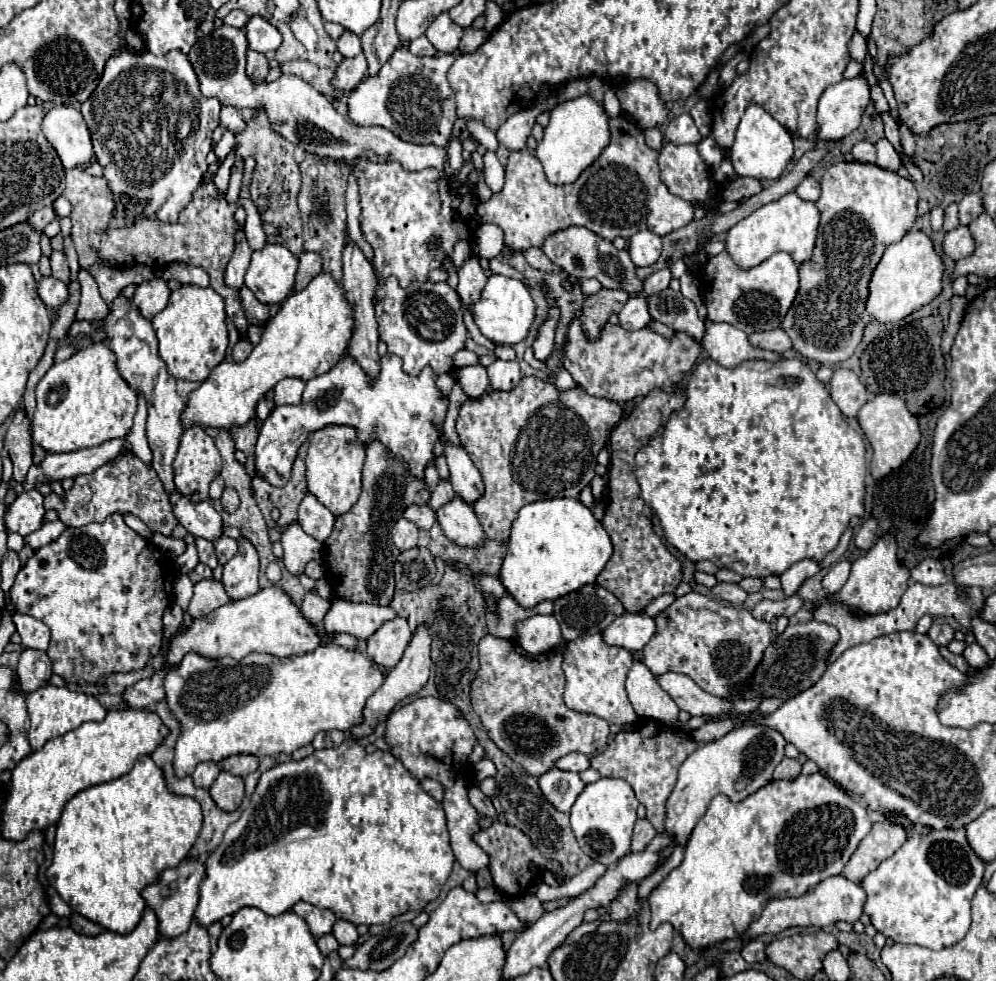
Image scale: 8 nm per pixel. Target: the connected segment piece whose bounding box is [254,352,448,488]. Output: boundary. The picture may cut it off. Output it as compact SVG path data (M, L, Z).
M388 352L380 356L378 376L370 378L350 354L344 354L330 372L306 382L298 406L276 406L270 412L254 450L256 474L272 486L284 486L290 478L298 448L308 434L332 424L342 424L352 426L364 446L374 440L382 442L390 454L408 464L412 476L424 478L424 468L436 460L432 450L442 434L448 412L448 396L438 390L436 378L438 374L430 366L426 366L420 376L408 376L402 370L402 358Z

